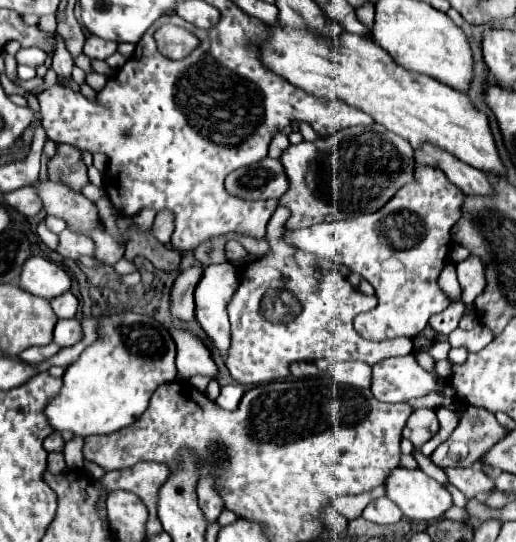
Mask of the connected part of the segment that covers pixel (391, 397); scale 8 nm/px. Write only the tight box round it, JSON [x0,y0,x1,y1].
[371,354,435,402]

